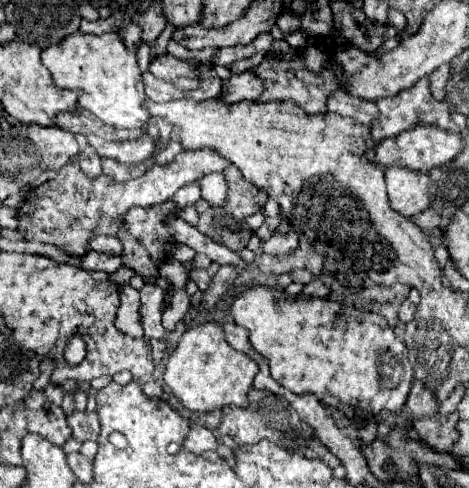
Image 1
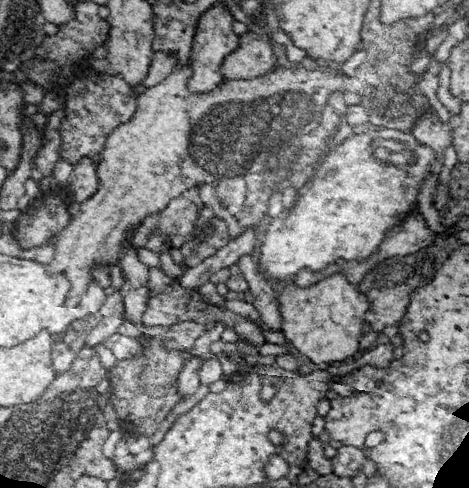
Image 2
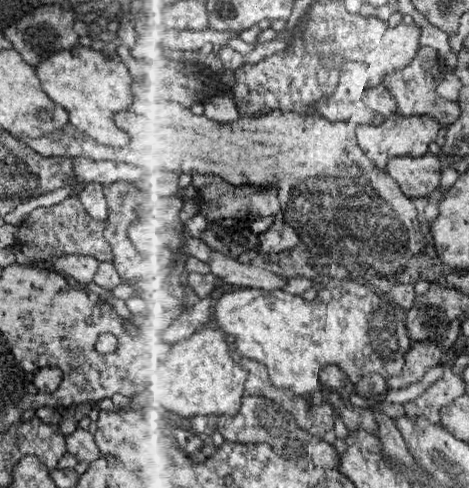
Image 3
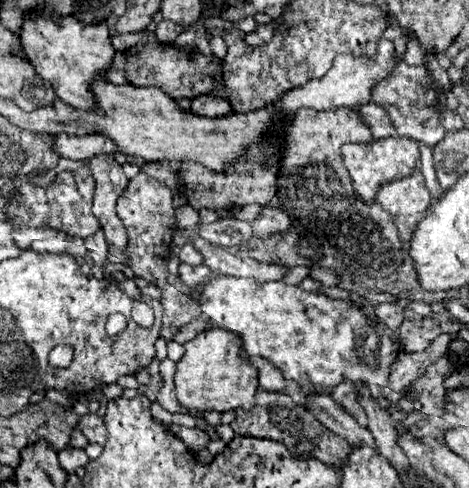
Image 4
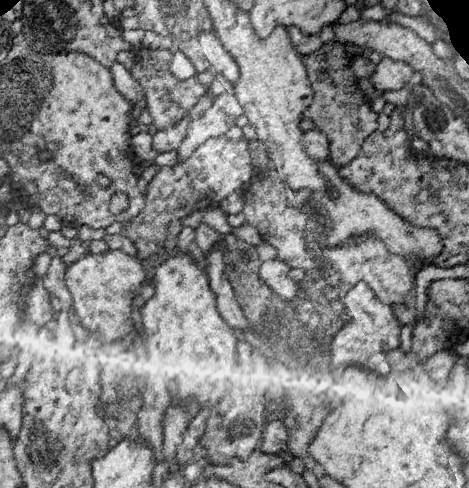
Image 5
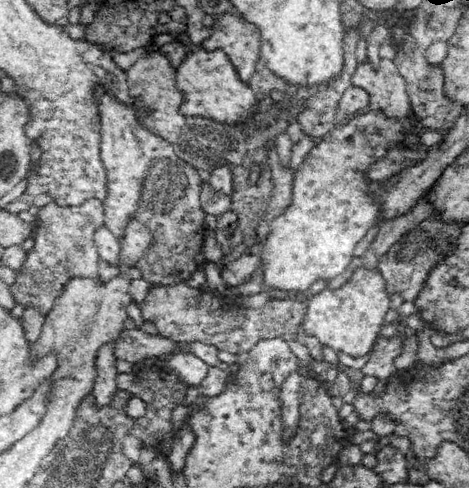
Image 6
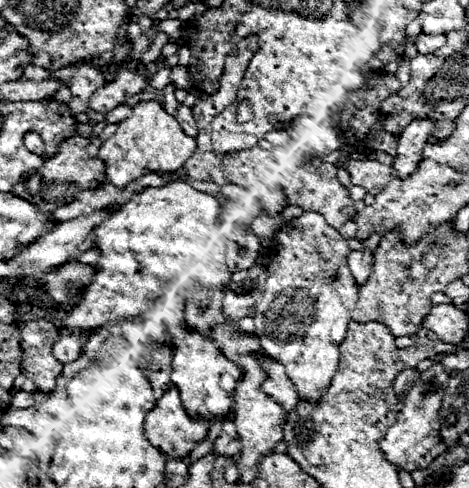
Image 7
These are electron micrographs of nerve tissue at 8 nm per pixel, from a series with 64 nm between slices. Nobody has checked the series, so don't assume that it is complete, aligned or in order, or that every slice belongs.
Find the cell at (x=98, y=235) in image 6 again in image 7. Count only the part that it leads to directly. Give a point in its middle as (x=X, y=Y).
(x=359, y=263)

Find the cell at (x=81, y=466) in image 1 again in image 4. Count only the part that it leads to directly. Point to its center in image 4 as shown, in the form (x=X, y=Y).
(x=70, y=459)

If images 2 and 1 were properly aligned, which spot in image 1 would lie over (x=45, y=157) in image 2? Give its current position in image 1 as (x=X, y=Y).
(x=236, y=50)

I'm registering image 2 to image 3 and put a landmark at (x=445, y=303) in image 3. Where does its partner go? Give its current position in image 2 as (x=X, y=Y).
(x=382, y=84)

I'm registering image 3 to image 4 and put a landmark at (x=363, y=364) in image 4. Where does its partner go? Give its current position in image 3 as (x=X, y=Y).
(x=375, y=346)

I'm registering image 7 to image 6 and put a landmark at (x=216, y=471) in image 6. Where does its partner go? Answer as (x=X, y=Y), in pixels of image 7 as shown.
(x=321, y=42)

